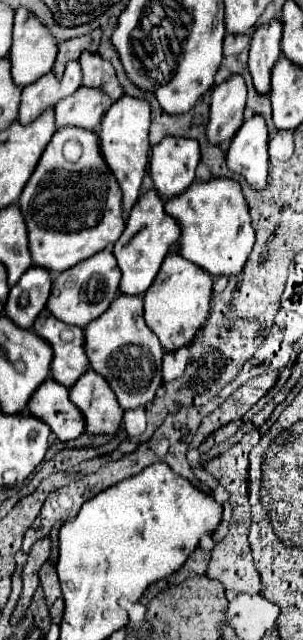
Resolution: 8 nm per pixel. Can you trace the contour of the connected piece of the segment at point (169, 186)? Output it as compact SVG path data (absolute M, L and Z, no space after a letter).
M164 137L152 147L150 177L162 199L184 193L196 179L200 147L194 139Z

